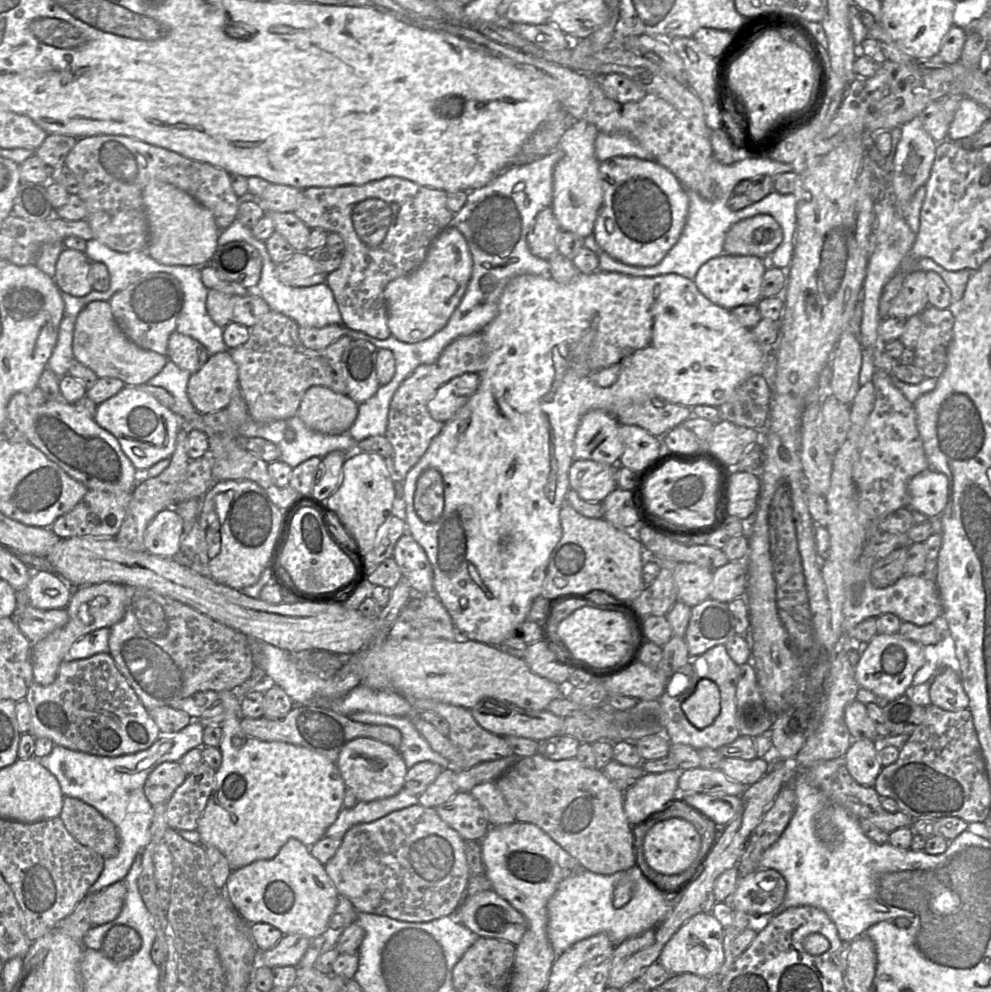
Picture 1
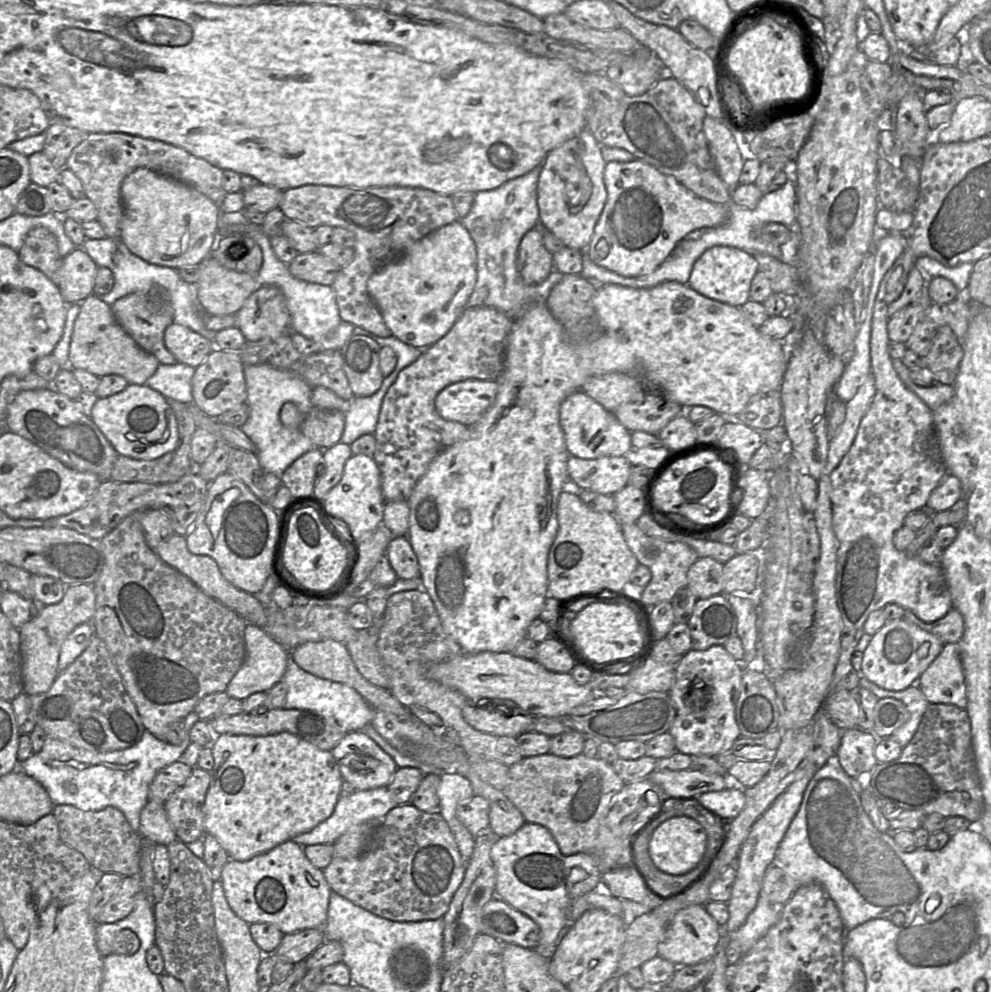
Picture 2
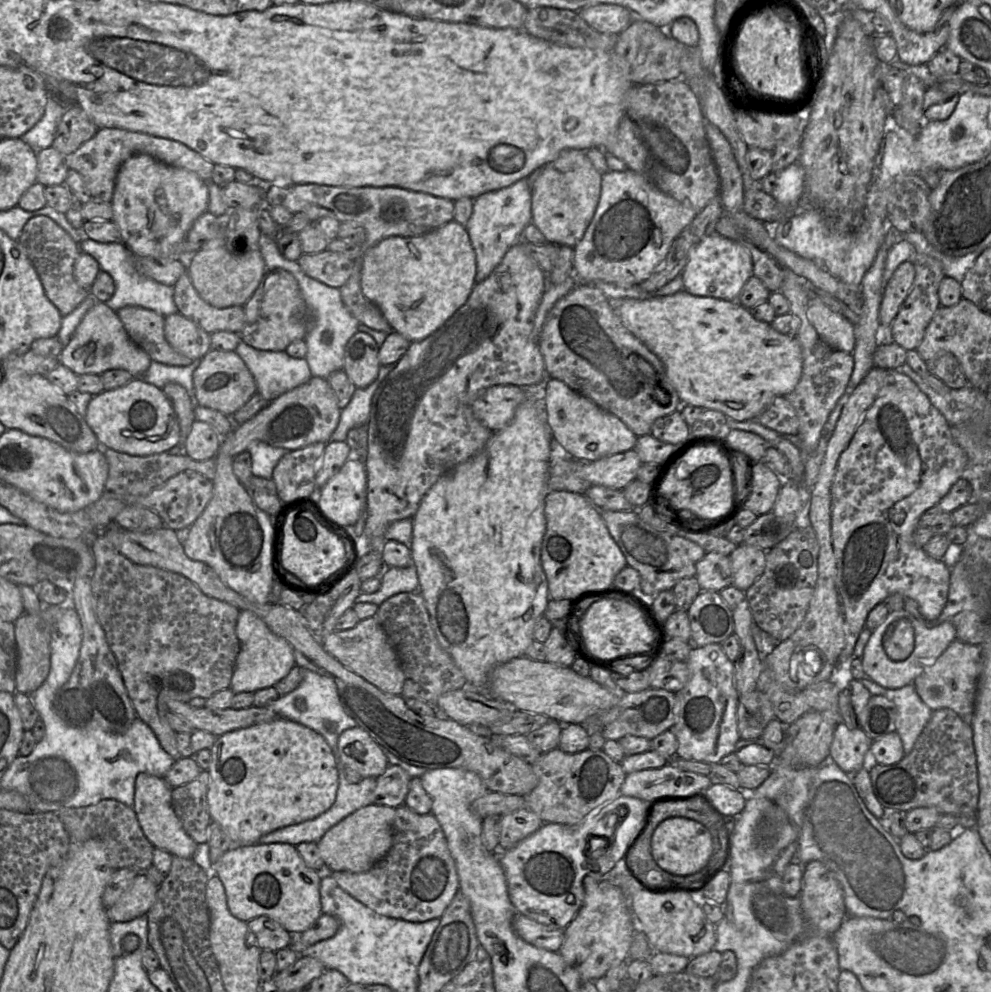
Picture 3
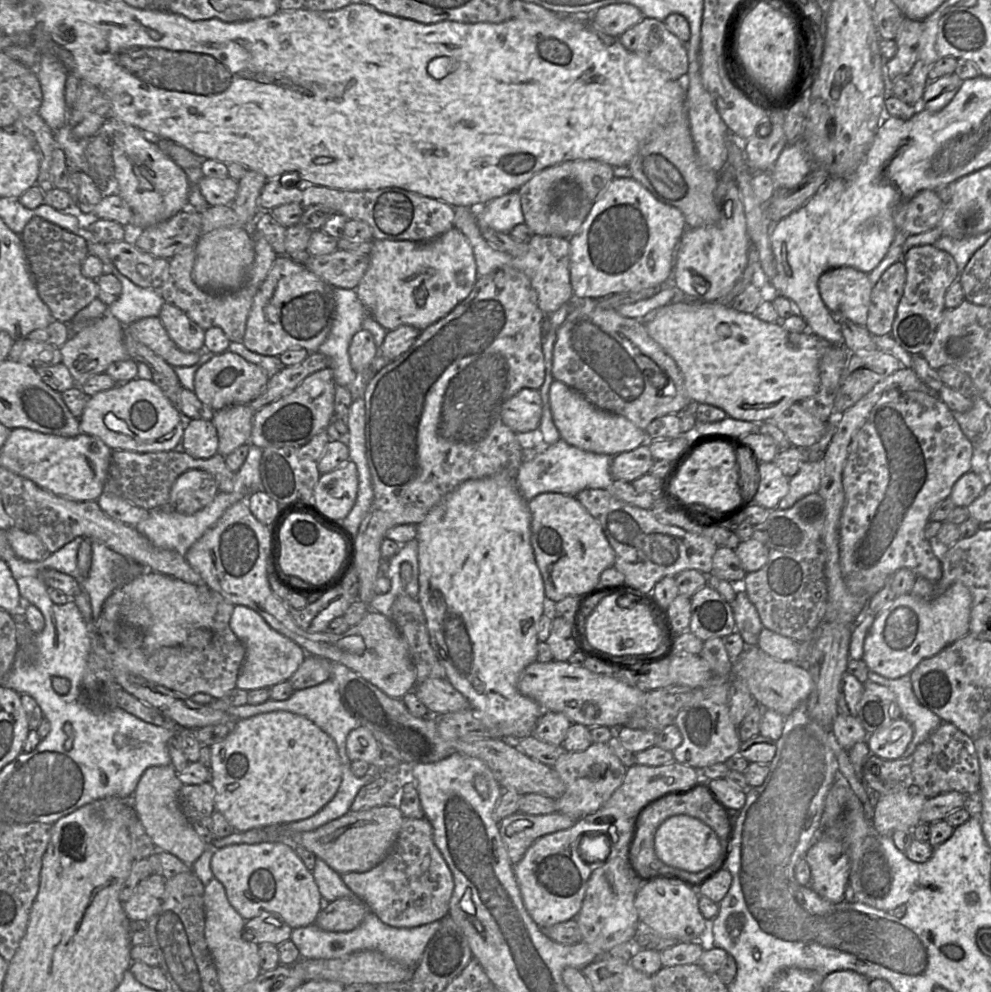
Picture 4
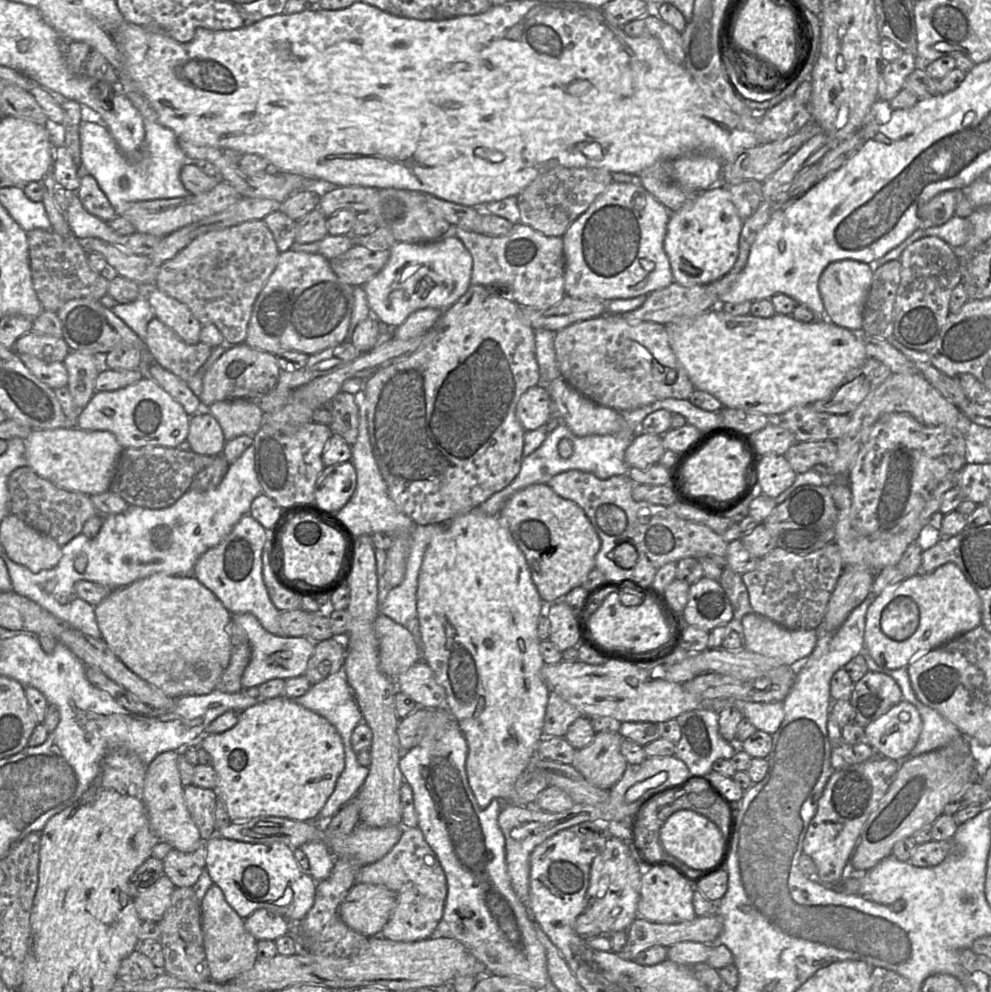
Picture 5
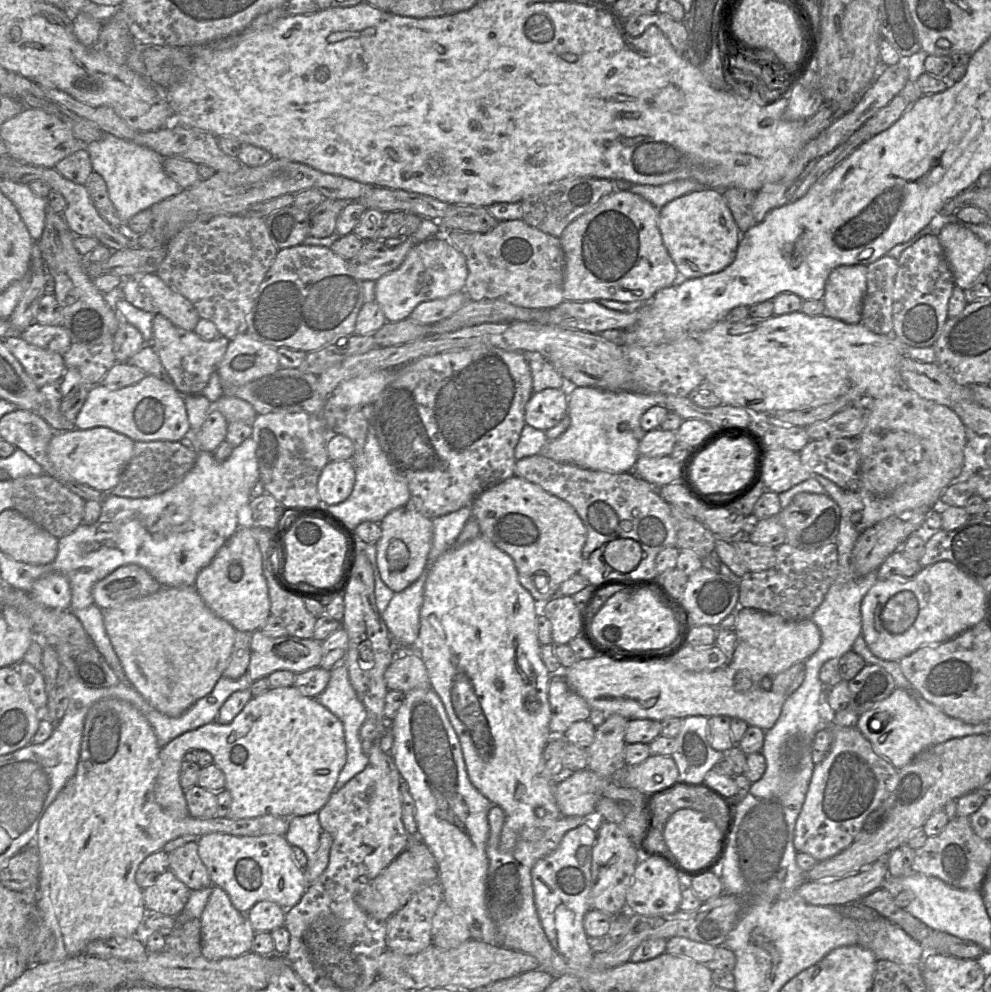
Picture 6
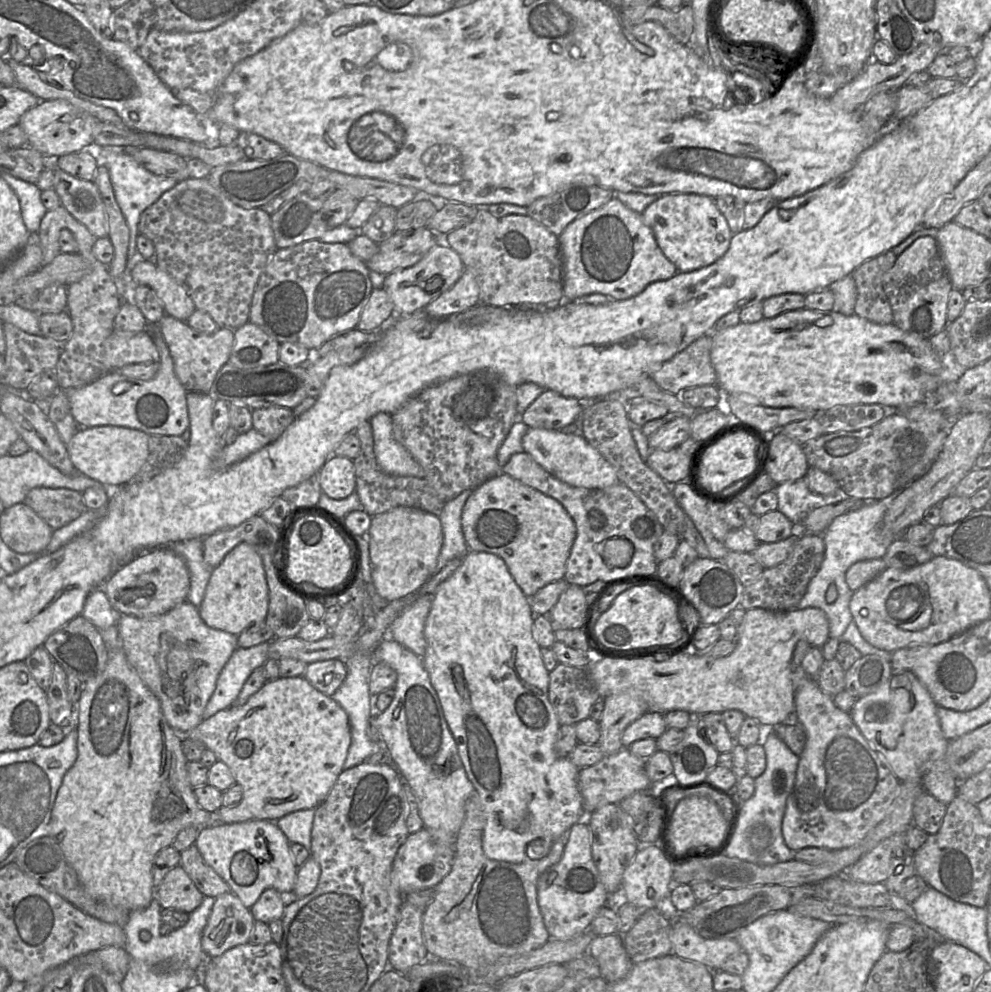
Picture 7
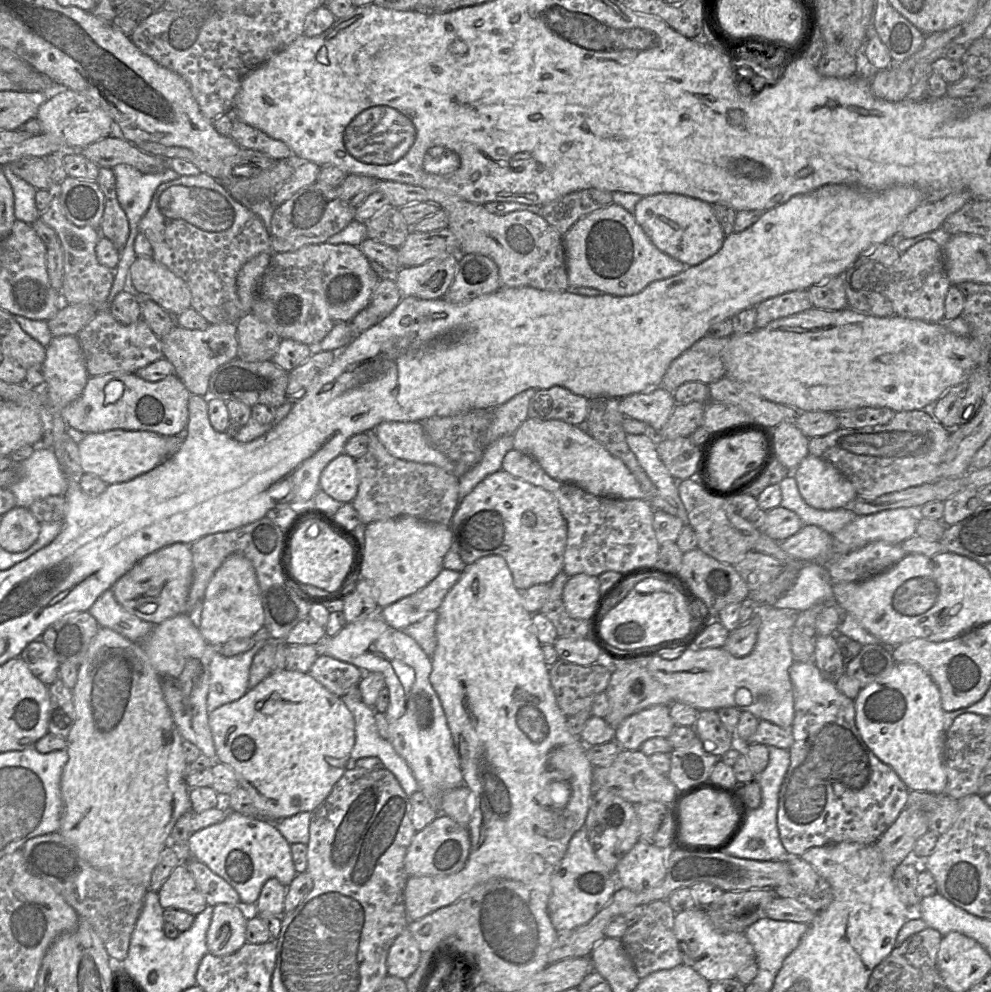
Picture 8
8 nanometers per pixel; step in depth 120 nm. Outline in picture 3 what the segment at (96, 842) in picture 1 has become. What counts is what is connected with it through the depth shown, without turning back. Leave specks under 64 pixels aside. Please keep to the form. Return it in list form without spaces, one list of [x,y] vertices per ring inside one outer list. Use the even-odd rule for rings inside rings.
[[[106,799],[91,806],[64,808],[57,815],[68,833],[70,842],[101,840],[113,869],[132,868],[144,873],[152,865],[154,846],[145,837],[132,807],[114,799]]]

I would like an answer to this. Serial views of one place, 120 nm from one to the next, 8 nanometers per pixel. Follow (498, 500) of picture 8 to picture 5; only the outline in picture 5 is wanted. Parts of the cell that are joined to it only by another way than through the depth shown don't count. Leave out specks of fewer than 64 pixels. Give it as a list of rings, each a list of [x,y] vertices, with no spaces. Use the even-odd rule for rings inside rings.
[[[532,484],[514,494],[499,513],[523,552],[533,583],[543,601],[563,599],[595,568],[601,541],[584,510],[557,495],[547,484]]]

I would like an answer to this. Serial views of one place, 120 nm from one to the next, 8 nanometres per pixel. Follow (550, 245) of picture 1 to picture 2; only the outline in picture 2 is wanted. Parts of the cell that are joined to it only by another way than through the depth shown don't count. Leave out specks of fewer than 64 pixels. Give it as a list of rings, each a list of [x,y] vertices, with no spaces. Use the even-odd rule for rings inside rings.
[[[540,225],[523,236],[518,248],[517,268],[527,285],[543,282],[553,271],[553,254],[545,248]]]

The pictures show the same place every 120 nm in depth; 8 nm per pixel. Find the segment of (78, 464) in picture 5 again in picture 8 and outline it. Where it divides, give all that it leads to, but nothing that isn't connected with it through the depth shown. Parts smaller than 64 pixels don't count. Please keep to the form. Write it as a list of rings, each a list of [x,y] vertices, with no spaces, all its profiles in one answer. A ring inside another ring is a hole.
[[[114,429],[87,433],[78,443],[81,468],[84,473],[99,477],[107,485],[123,483],[145,474],[166,457],[166,438],[153,431]]]

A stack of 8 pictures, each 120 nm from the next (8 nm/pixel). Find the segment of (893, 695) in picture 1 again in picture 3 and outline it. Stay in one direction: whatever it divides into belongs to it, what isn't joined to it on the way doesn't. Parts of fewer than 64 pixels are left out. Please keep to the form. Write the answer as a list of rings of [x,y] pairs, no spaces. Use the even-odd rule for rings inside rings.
[[[905,609],[889,612],[885,620],[875,628],[861,657],[867,677],[885,688],[901,688],[913,683],[924,668],[936,660],[956,639],[956,630],[945,621],[929,626],[929,621],[917,619]]]

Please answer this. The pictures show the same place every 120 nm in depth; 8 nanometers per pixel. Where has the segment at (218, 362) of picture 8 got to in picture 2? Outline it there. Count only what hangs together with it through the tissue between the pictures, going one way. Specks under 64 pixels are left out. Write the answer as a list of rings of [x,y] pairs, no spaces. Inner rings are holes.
[[[153,286],[146,291],[125,295],[111,305],[111,310],[122,328],[140,348],[154,355],[161,364],[173,365],[178,362],[164,344],[164,331],[174,321],[170,295],[164,287]]]

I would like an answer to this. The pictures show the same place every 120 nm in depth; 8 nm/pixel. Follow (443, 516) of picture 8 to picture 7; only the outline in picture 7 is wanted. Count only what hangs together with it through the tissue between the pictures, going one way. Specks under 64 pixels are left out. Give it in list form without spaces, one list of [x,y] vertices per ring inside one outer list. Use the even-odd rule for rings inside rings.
[[[369,421],[362,422],[354,431],[360,440],[360,452],[353,460],[356,476],[356,492],[363,511],[370,516],[387,512],[393,508],[404,506],[421,509],[439,516],[446,504],[431,488],[425,478],[414,476],[395,476],[384,472],[377,463],[374,452],[374,439]]]

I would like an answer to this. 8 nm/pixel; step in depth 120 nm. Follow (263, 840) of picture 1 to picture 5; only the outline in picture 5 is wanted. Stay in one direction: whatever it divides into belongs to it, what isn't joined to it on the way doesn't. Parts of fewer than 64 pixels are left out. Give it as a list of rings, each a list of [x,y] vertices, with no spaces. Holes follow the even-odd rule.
[[[285,696],[262,700],[250,708],[241,711],[238,723],[233,728],[221,734],[204,734],[197,741],[197,744],[199,747],[205,749],[212,757],[212,767],[218,775],[216,791],[219,799],[226,804],[232,822],[248,821],[256,817],[284,817],[296,821],[312,822],[318,817],[320,811],[333,793],[336,782],[345,767],[344,745],[337,729],[324,717]]]

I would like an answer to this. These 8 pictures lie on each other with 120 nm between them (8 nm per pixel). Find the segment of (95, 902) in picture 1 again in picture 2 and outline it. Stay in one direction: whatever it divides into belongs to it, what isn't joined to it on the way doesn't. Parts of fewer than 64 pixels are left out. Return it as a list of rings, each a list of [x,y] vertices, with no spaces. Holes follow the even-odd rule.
[[[123,877],[120,889],[103,907],[96,923],[114,923],[127,917],[134,909],[136,895],[142,889],[139,877]]]

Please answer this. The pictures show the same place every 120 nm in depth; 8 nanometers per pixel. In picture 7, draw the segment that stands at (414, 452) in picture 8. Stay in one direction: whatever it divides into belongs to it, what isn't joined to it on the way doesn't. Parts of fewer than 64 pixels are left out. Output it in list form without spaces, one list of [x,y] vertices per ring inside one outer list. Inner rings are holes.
[[[377,413],[369,420],[374,439],[374,452],[380,468],[395,476],[424,478],[425,472],[409,451],[393,436],[391,415]]]

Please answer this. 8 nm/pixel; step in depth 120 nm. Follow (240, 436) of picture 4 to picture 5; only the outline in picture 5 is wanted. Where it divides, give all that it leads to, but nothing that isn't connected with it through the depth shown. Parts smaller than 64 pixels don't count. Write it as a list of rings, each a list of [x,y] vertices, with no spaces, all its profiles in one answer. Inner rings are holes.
[[[250,399],[215,402],[207,410],[220,424],[225,441],[242,435],[253,437],[263,424],[262,410]]]

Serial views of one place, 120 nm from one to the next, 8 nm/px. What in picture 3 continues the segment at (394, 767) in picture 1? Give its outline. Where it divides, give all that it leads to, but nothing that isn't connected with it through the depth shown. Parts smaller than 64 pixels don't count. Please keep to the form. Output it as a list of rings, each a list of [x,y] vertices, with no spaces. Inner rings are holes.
[[[361,727],[343,731],[338,740],[338,752],[344,767],[357,771],[362,779],[377,778],[389,766],[383,749]]]

